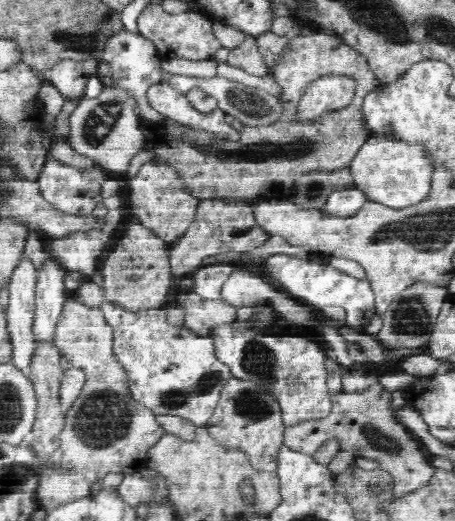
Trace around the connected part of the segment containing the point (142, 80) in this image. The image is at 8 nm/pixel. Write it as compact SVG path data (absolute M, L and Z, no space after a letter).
M128 30L114 34L102 54L99 64L97 65L97 75L102 80L105 87L127 87L137 97L139 104L138 112L143 119L148 119L152 122L162 121L162 114L158 114L151 107L148 98L146 98L146 89L154 83L163 81L161 77L158 63L163 59L161 53L156 49L156 46L141 34L133 34Z

